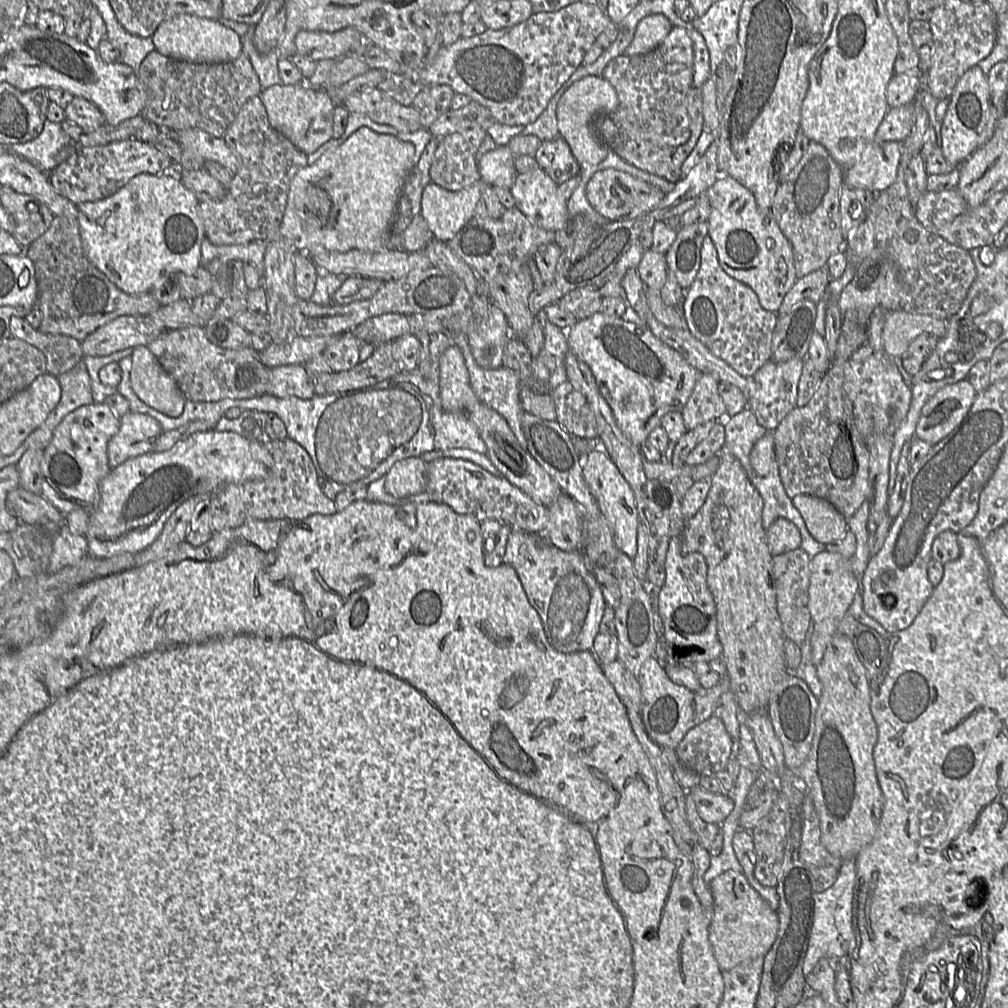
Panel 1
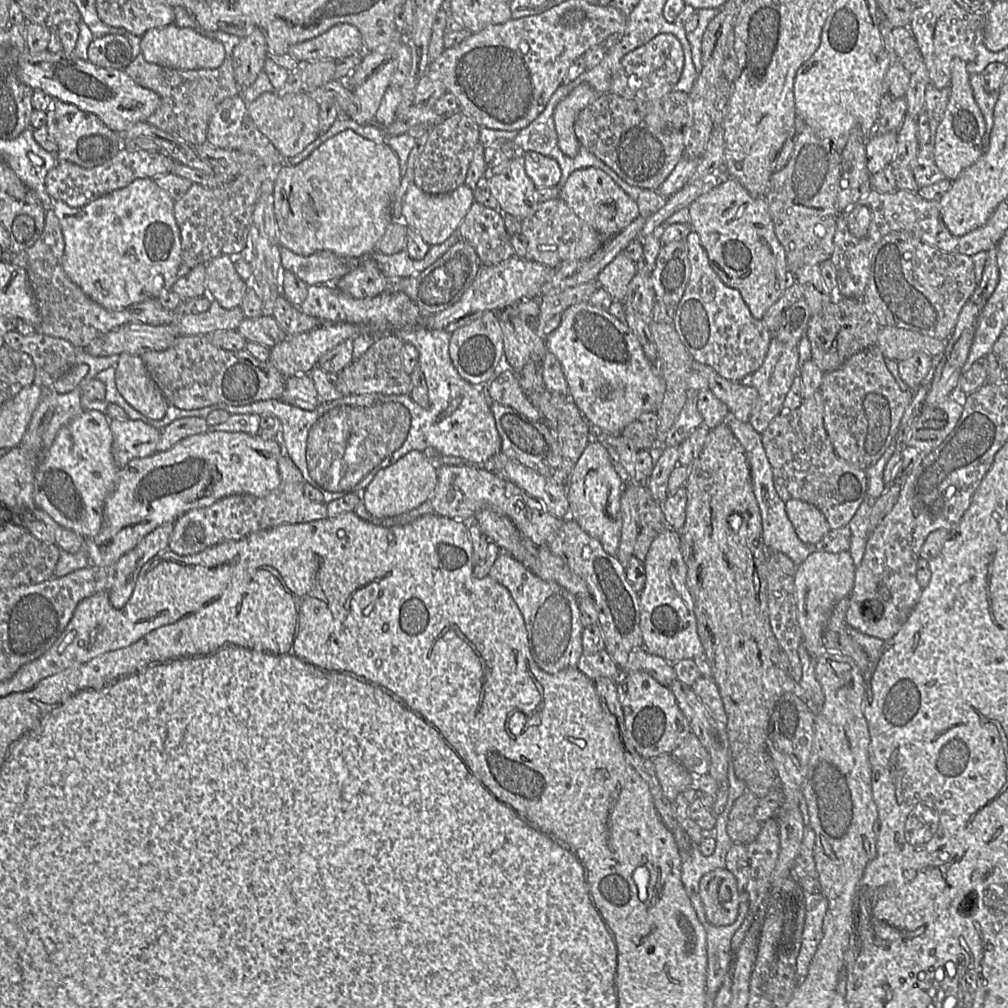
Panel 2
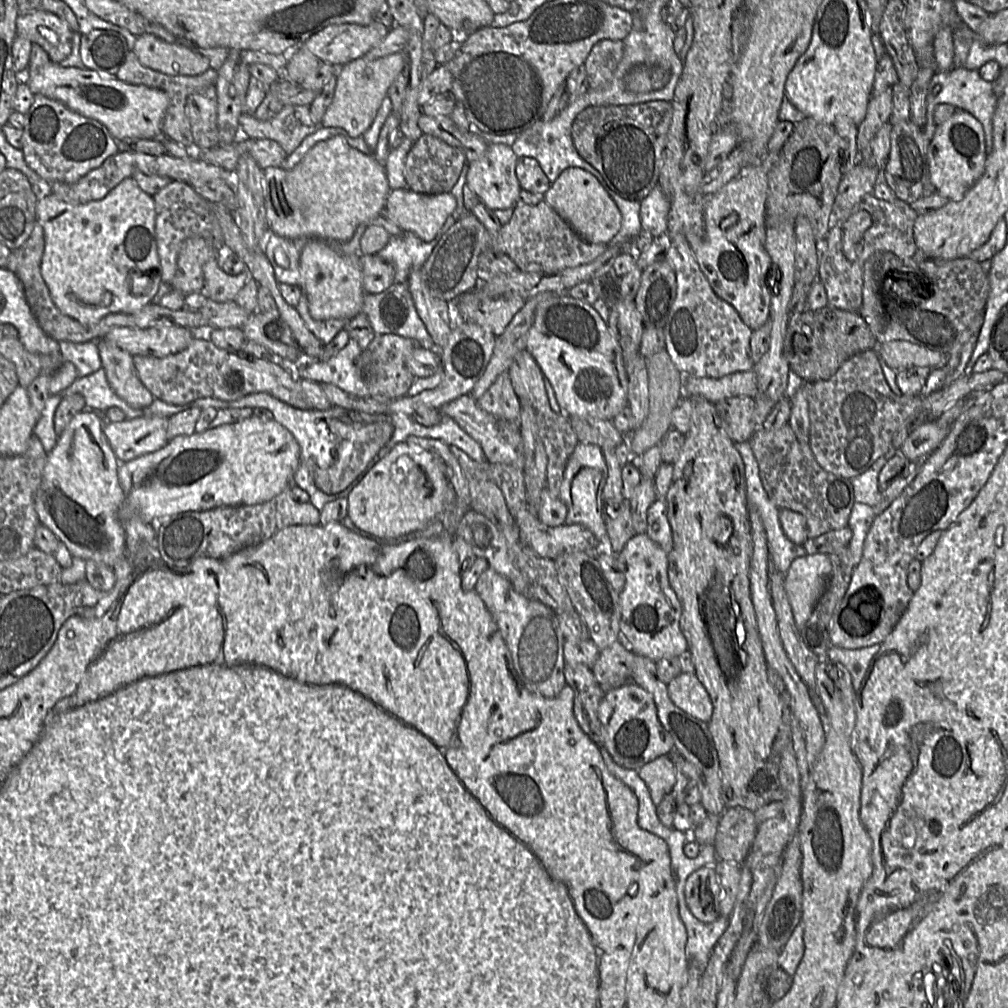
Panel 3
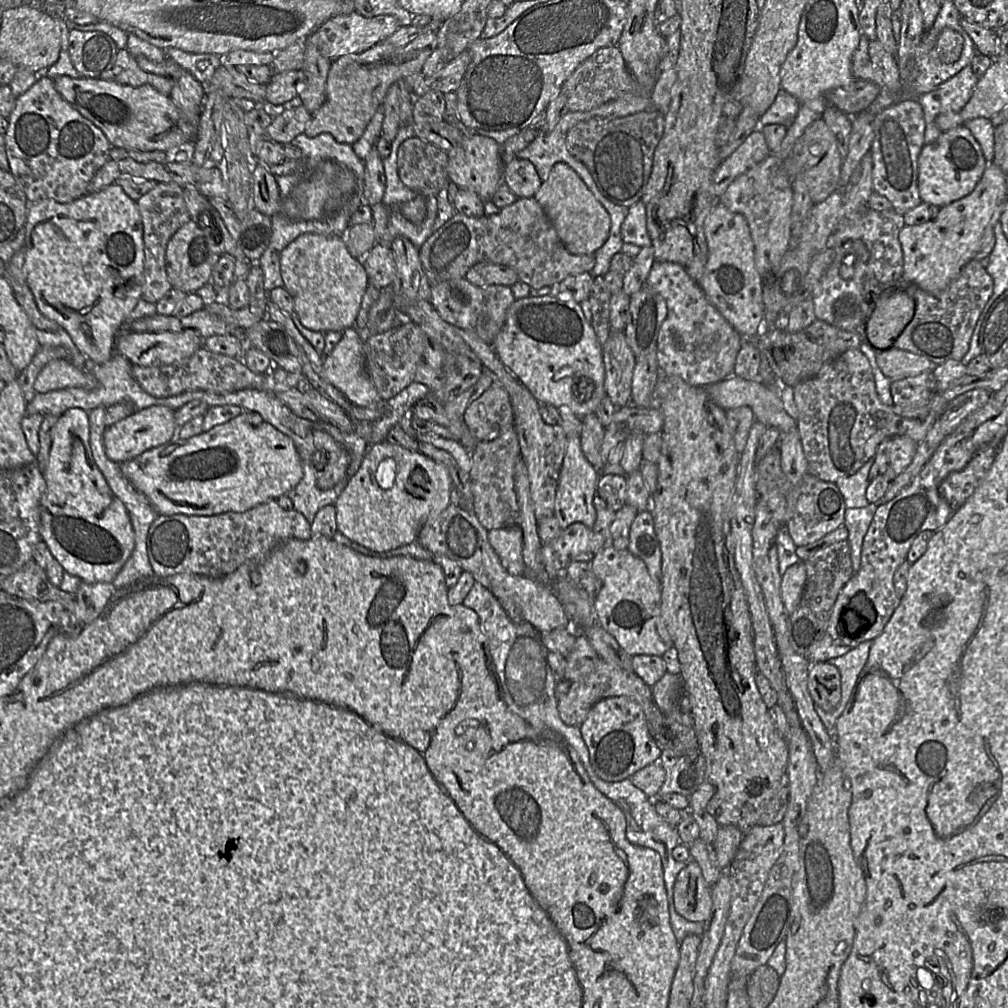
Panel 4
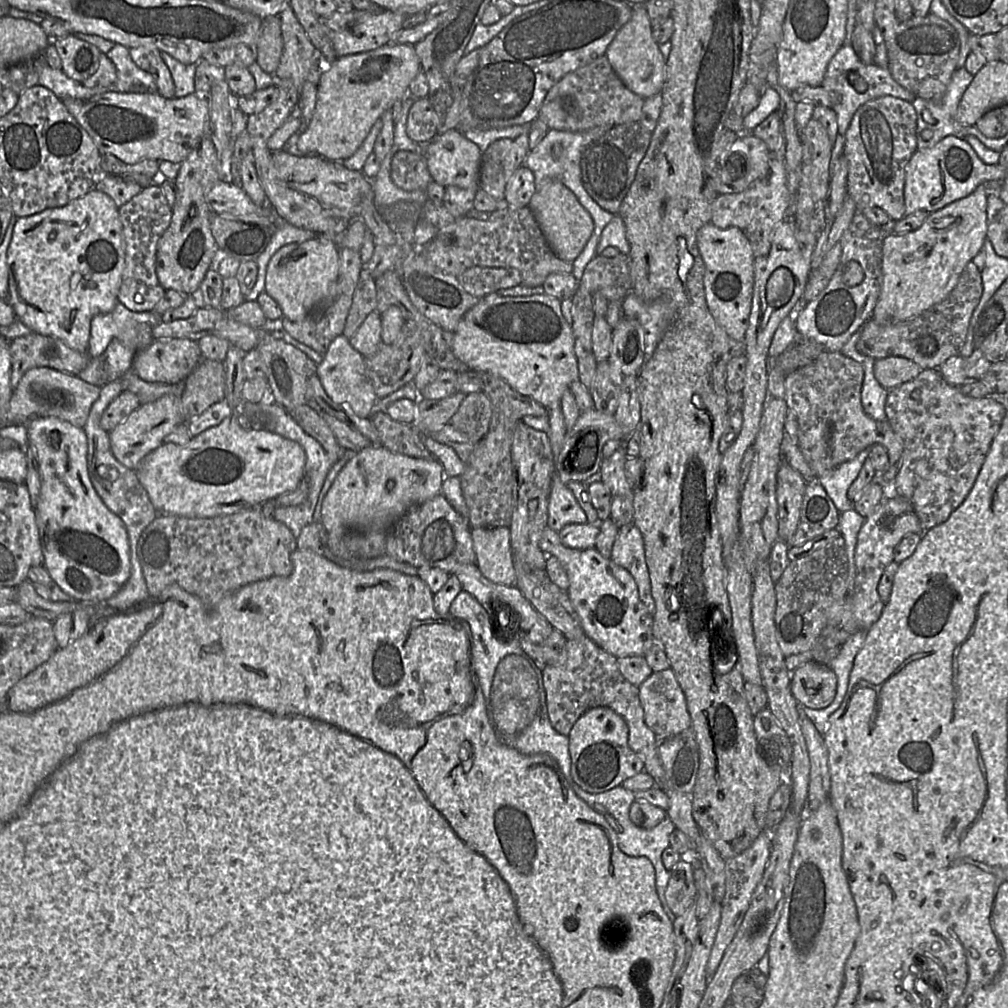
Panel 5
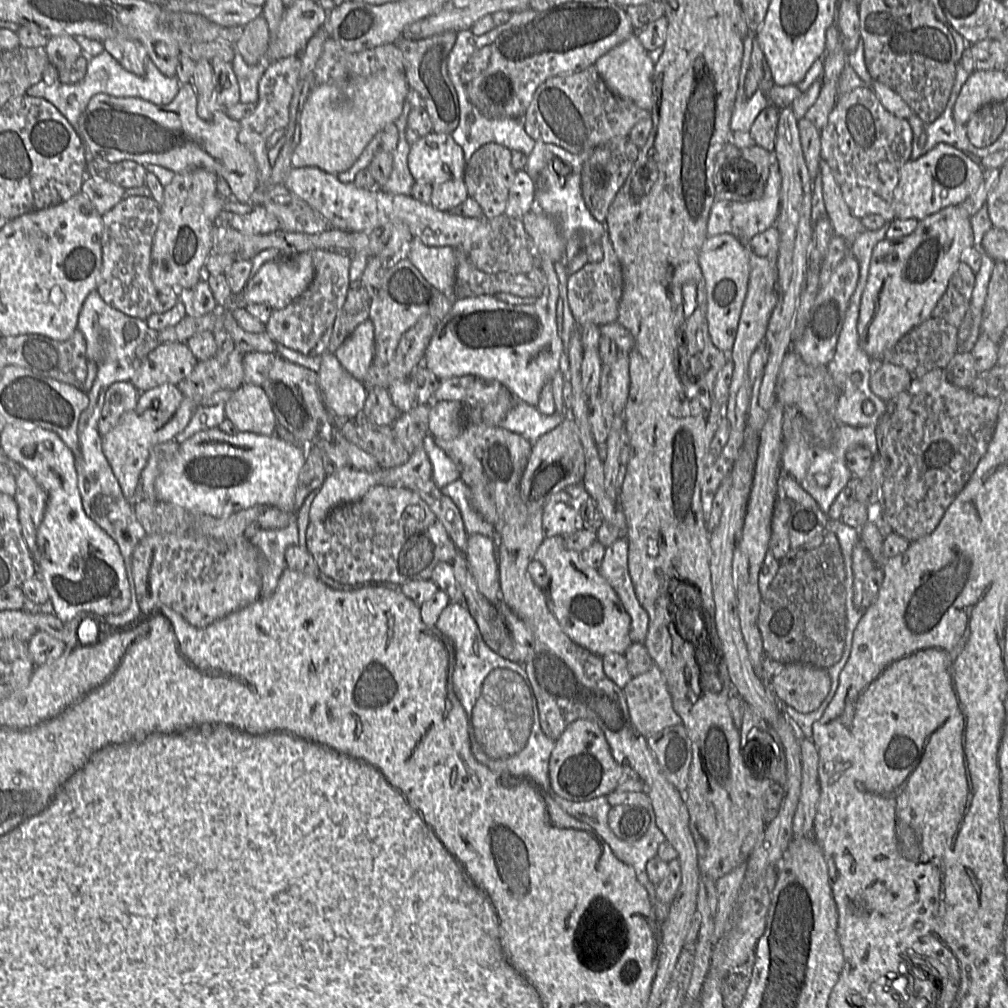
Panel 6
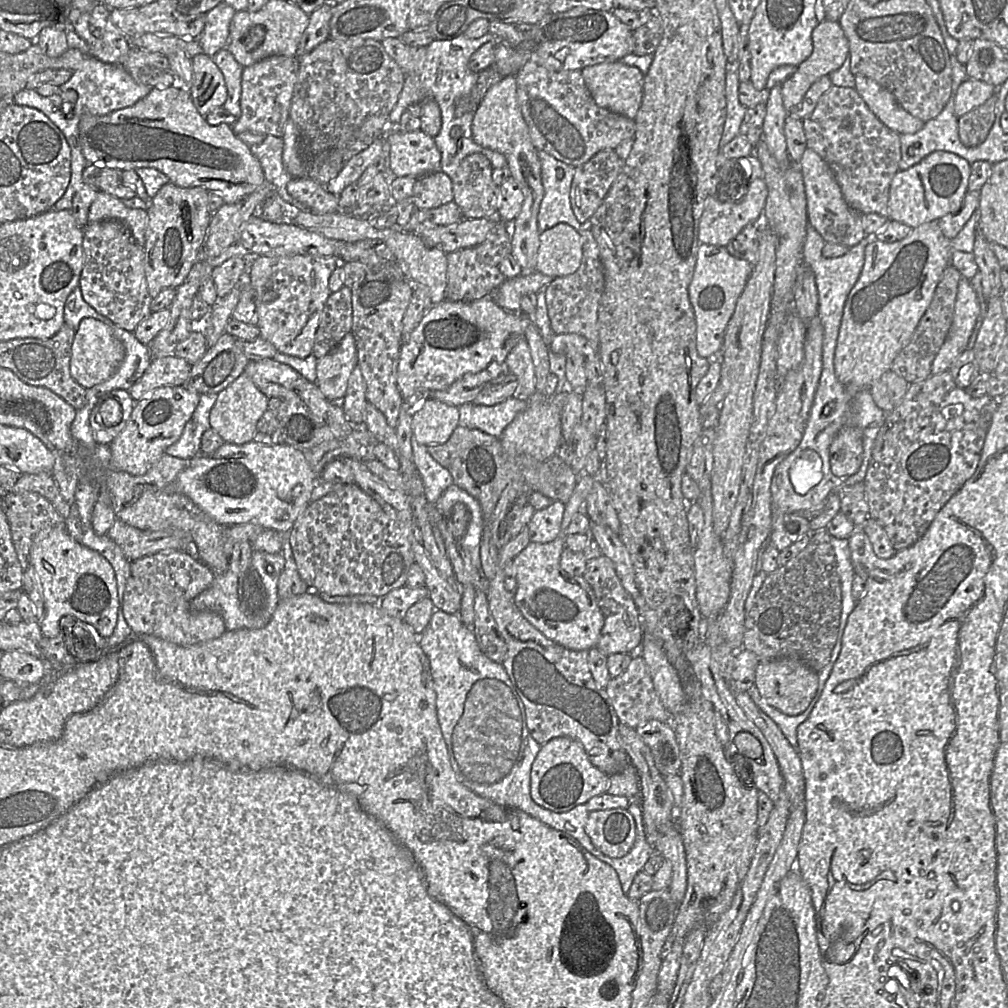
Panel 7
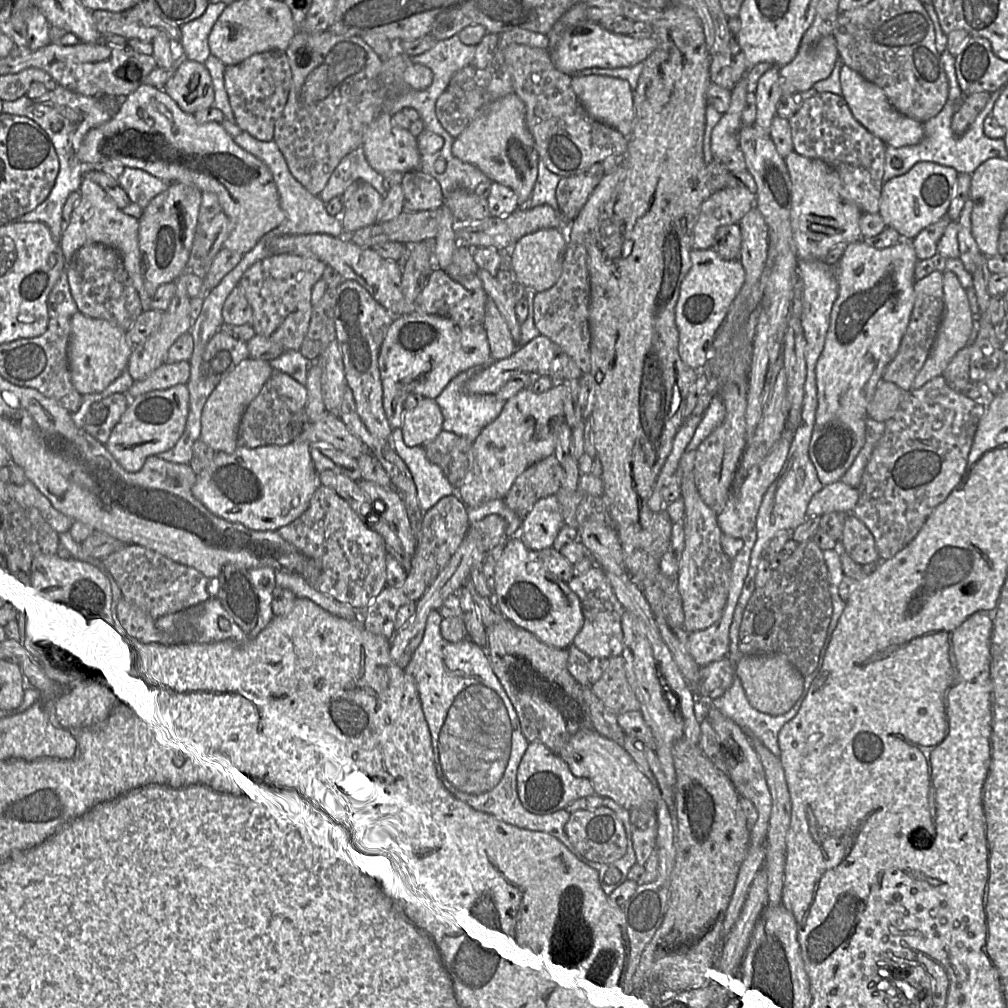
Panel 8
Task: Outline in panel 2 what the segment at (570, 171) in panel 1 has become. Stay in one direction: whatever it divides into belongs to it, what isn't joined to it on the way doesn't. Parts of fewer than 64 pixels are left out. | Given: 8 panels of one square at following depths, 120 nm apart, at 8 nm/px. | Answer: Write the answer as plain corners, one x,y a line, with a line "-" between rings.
527,152
523,154
523,164
537,190
558,186
561,169
554,159
537,152

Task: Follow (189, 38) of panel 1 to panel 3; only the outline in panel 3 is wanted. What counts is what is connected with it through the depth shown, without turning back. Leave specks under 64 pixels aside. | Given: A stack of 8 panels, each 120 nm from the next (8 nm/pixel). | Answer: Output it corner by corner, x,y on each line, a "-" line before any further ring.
153,34
138,36
132,50
140,63
161,73
200,75
210,68
209,58
179,43
168,43

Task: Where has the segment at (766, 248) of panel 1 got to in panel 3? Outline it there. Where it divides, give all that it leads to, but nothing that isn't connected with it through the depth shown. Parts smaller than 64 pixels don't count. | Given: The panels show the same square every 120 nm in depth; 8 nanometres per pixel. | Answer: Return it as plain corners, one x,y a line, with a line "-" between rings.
767,154
758,166
746,166
740,174
712,196
705,197
704,234
701,242
690,242
699,266
718,297
731,304
743,322
755,331
770,317
772,291
767,283
771,257
765,249
768,175
779,154

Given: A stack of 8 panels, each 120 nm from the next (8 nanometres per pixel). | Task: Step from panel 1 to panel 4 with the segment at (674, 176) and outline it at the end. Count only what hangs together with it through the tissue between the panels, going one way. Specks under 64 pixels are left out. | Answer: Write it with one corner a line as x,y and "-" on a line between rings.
658,110
623,117
594,117
577,123
568,131
567,146
588,169
600,193
612,203
628,208
641,200
664,126
665,114

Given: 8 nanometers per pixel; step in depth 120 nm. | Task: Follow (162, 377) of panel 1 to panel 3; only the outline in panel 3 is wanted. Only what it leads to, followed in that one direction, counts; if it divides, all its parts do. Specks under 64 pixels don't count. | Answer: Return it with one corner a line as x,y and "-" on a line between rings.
99,339
96,343
114,392
133,408
150,406
155,397
139,379
133,356
110,341

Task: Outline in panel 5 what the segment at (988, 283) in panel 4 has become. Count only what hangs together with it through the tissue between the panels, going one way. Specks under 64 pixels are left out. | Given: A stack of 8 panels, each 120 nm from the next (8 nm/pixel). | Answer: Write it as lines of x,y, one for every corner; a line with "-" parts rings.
969,261
961,272
956,286
940,303
906,321
878,324
874,320
869,320
865,323
857,350
876,360
900,356
912,360
922,370
938,369
948,358
960,355
966,343
971,316
982,293
981,270

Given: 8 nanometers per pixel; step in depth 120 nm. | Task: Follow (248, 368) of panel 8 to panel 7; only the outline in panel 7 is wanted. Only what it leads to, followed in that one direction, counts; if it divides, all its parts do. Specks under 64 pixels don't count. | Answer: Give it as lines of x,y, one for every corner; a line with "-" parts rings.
243,372
236,380
217,394
215,405
211,409
209,422
226,443
244,444
253,440
257,423
268,406
268,397

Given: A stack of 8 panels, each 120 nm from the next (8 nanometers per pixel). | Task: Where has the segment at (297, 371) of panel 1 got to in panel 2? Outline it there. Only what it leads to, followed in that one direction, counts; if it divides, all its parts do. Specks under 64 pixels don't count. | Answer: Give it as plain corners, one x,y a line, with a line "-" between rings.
310,374
286,377
283,401
303,409
315,409
320,403
315,383

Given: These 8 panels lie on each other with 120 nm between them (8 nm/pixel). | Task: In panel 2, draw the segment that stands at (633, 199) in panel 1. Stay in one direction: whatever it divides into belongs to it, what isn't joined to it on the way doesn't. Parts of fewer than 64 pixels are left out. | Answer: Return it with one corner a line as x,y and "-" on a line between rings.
586,168
572,172
560,188
559,198
584,222
604,237
611,236
639,217
637,203
604,171

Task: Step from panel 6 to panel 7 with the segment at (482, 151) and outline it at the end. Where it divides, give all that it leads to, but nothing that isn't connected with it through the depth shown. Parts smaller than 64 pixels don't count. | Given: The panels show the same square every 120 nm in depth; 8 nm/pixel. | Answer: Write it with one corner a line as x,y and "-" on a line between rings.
481,153
468,155
456,169
452,179
453,201
459,206
464,219
498,218
500,189
492,179
493,168

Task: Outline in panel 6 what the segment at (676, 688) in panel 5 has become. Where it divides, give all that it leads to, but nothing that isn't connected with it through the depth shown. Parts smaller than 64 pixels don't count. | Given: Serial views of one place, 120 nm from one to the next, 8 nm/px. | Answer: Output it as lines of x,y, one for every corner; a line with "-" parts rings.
656,666
634,676
624,687
630,720
645,737
682,724
675,712
665,678

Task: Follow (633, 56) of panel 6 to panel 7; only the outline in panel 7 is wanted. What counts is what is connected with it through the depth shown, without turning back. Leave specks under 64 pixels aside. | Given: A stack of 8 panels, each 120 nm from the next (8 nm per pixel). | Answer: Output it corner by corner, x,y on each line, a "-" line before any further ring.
614,61
589,66
581,72
599,107
635,120
643,100
645,77
638,68

